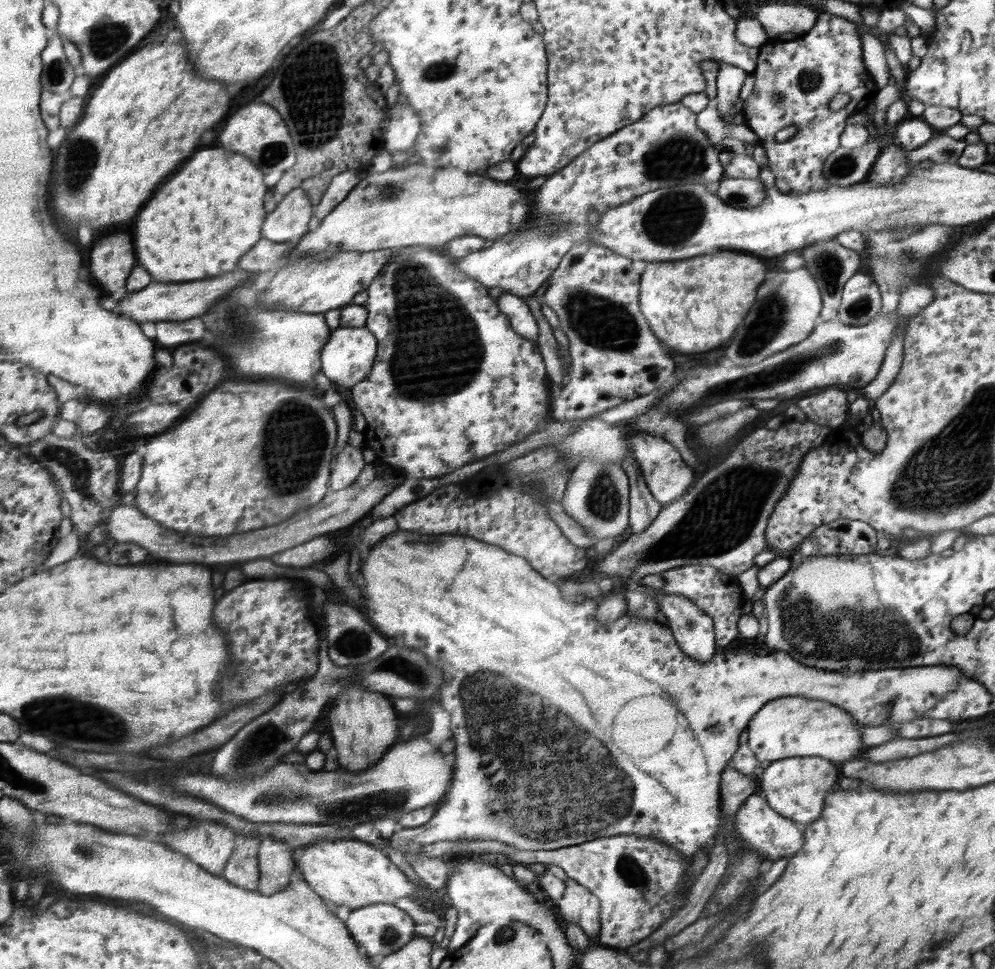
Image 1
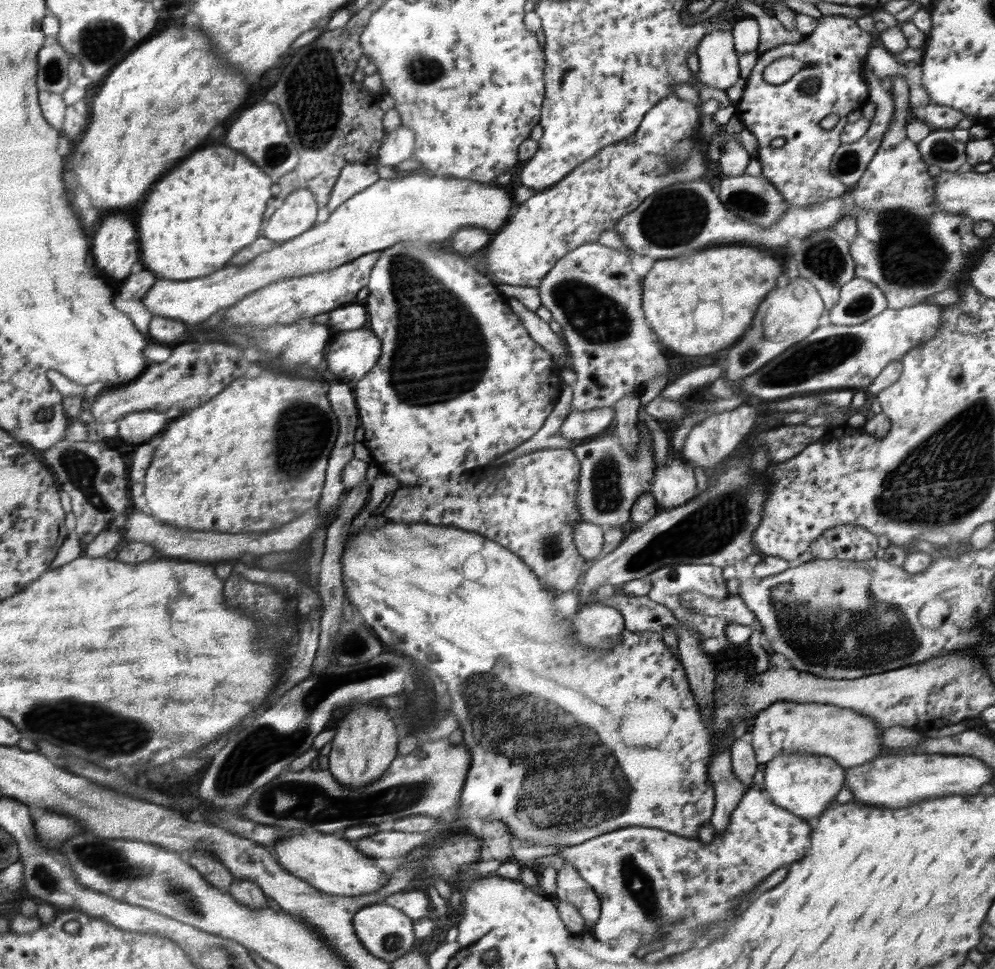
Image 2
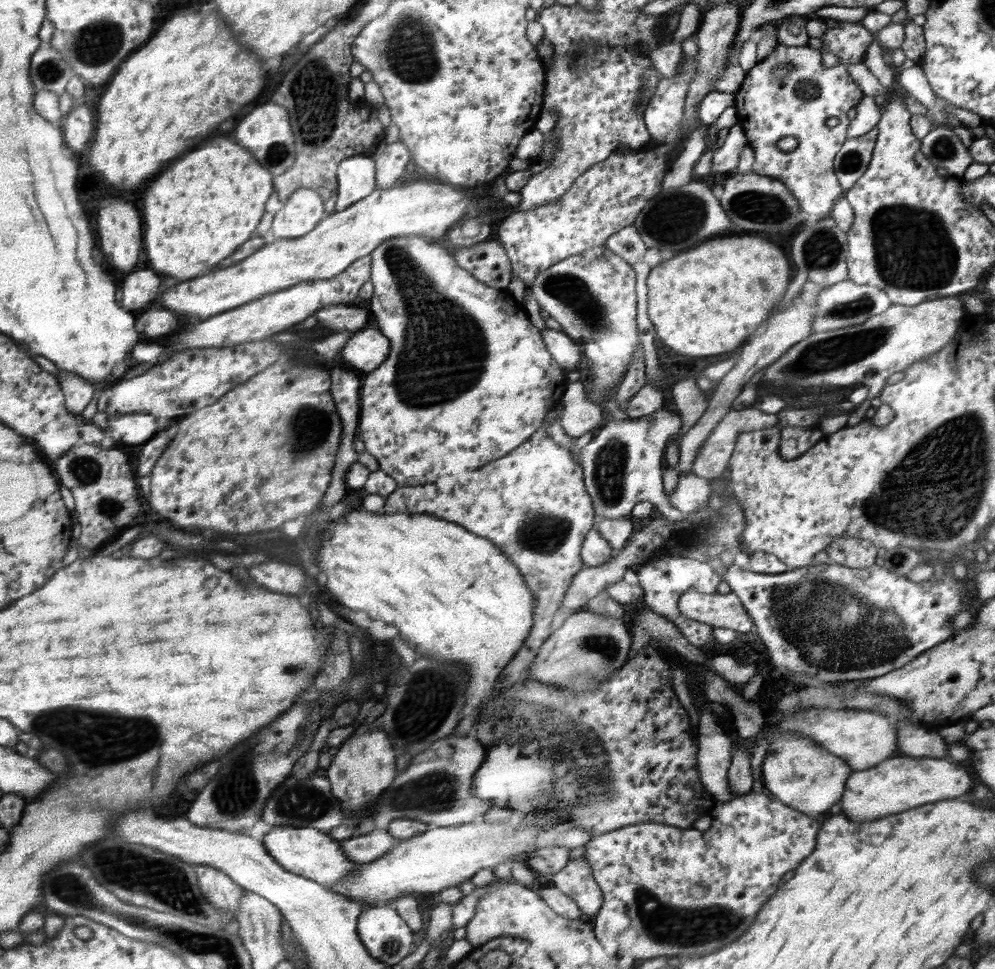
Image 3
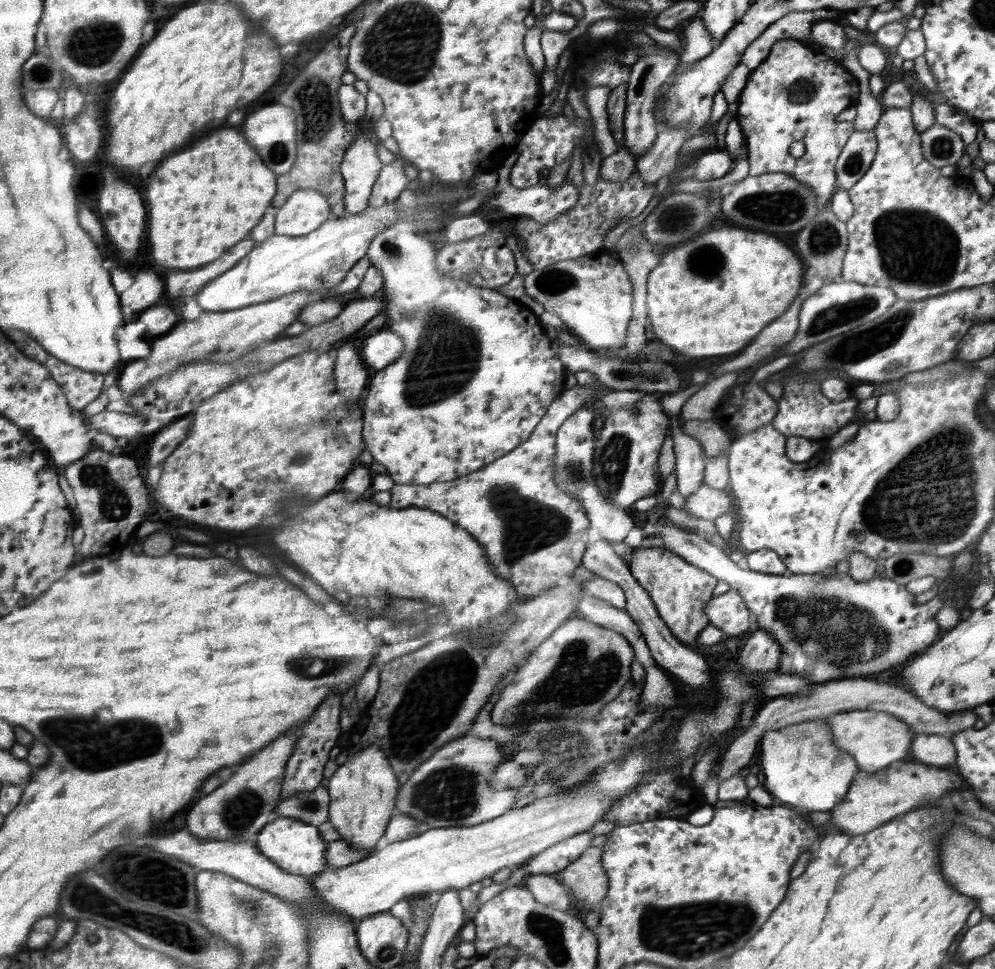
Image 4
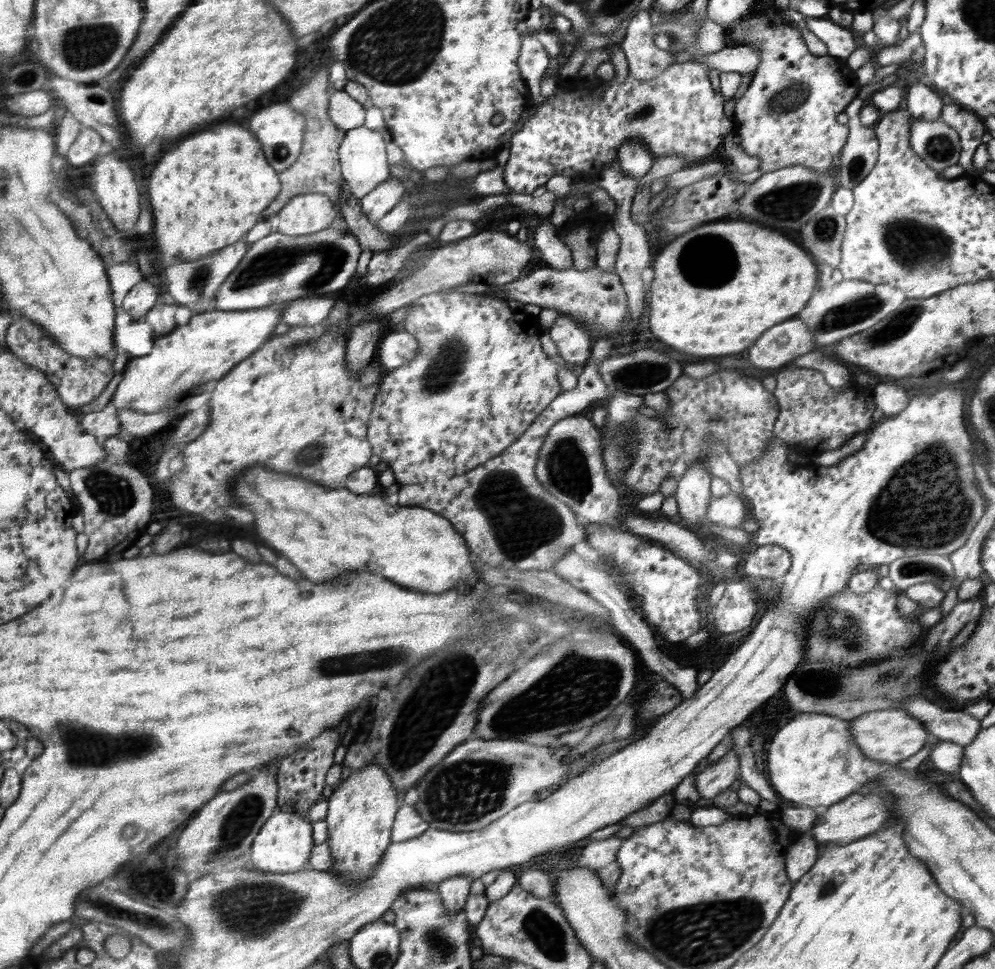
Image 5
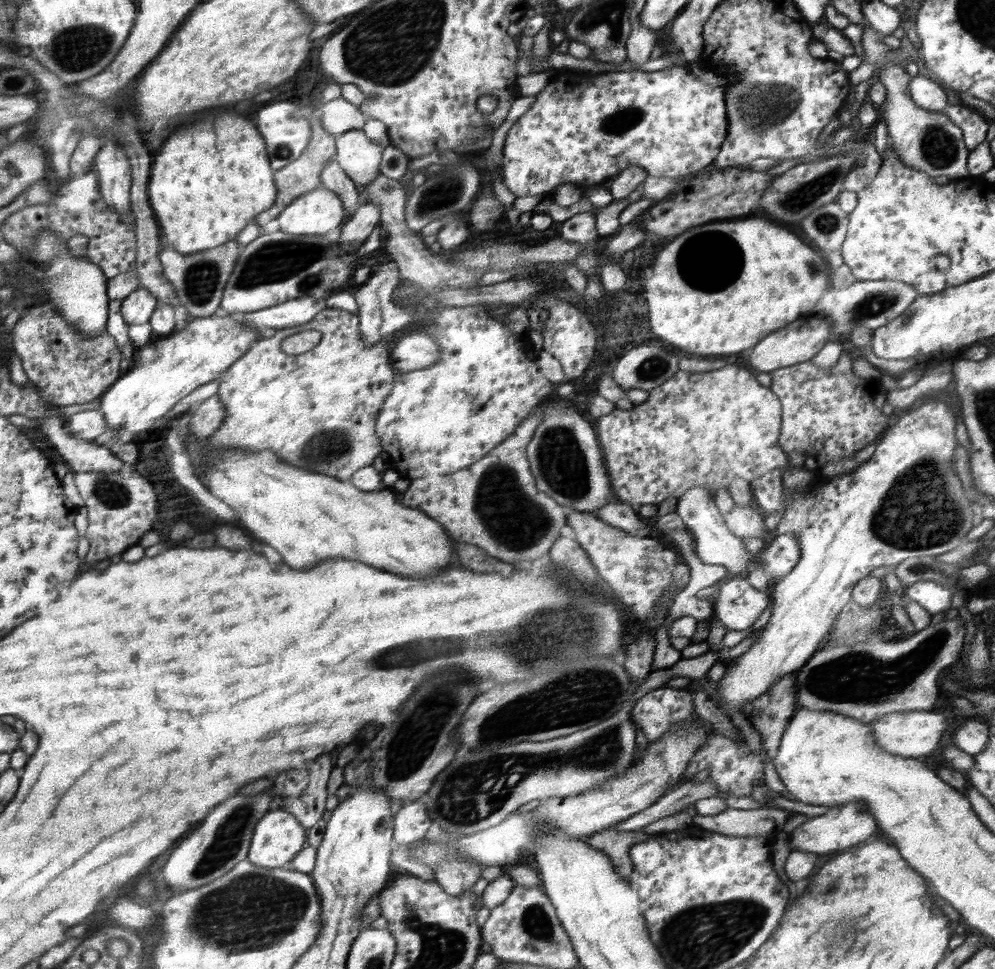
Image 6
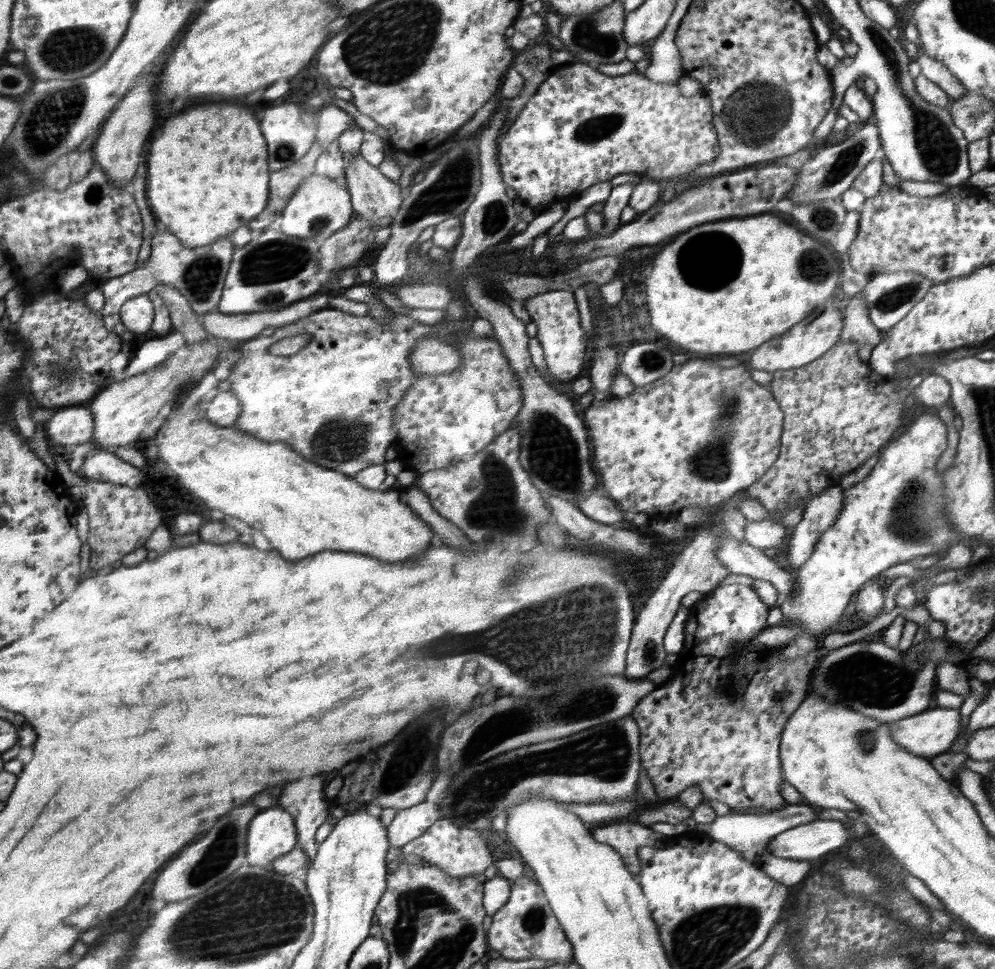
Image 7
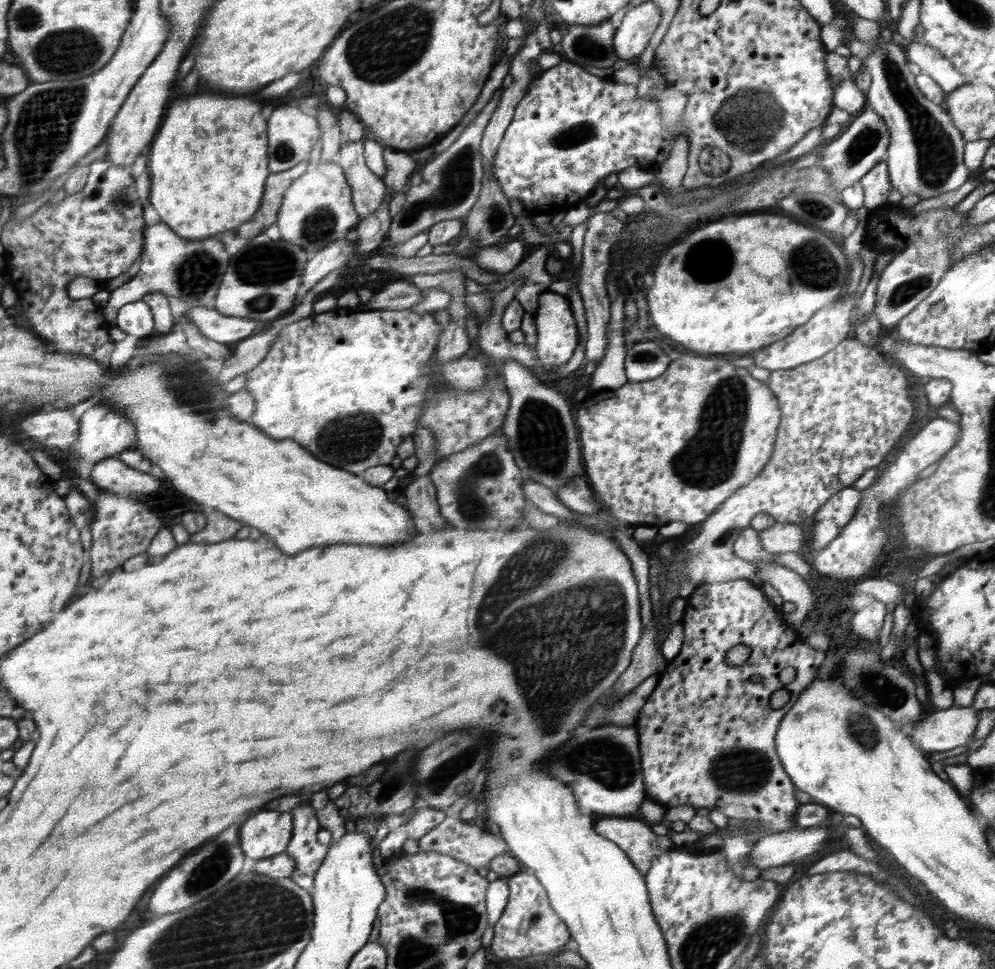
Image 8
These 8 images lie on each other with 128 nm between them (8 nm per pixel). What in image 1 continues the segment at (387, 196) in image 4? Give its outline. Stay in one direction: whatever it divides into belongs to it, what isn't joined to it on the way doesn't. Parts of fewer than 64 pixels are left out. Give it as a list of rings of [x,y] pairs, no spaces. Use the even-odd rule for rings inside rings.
[[[402,98],[390,106],[391,120],[386,128],[387,147],[390,154],[397,150],[410,152],[423,128],[419,113]]]

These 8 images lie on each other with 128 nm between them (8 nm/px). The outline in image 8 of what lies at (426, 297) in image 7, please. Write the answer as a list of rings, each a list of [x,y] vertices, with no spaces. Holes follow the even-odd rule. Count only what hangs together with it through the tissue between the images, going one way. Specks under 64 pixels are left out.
[[[400,277],[399,280],[375,291],[375,295],[367,304],[368,310],[403,311],[411,309],[422,299],[421,292],[422,290]]]

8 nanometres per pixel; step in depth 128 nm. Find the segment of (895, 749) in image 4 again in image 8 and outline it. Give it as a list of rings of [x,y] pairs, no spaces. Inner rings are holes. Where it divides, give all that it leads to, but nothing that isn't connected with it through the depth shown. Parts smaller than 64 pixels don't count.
[[[952,706],[928,713],[922,721],[910,725],[909,730],[915,744],[933,754],[968,744],[978,726],[979,711]]]

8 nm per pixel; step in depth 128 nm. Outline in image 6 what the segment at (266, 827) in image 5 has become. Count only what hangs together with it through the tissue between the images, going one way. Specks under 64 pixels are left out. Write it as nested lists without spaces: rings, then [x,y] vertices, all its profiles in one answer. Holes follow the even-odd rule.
[[[269,810],[259,820],[248,860],[261,867],[285,867],[307,844],[307,828],[292,813]]]

